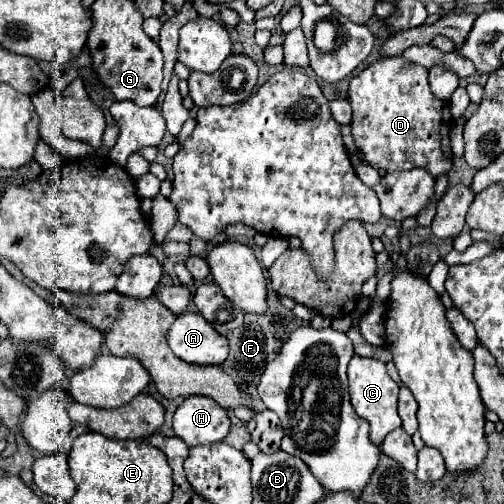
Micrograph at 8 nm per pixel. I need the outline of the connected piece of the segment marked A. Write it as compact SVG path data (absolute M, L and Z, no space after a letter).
M183 312L177 316L167 332L167 344L181 360L189 364L219 366L229 352L227 338L217 334L201 314L193 312Z

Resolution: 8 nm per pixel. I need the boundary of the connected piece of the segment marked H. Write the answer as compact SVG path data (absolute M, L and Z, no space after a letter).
M189 396L173 416L173 430L189 448L213 444L229 434L229 416L213 398Z

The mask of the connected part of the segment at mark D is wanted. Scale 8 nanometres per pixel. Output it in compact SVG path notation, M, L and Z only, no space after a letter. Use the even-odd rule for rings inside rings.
M379 58L349 82L349 104L353 108L353 140L365 158L383 172L425 166L435 178L451 170L449 148L451 112L449 104L433 96L427 70L405 58Z

